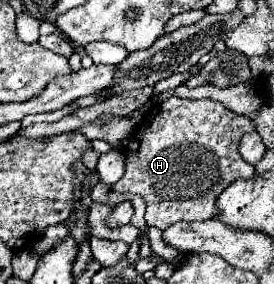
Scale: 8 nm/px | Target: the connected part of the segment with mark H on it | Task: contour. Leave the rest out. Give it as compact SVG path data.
M170 97L170 99L154 105L154 107L144 115L144 119L146 119L146 121L138 125L138 131L134 133L134 139L132 139L130 145L126 147L126 151L128 151L128 153L126 153L126 173L124 173L124 177L122 177L118 183L112 185L112 191L130 193L130 195L132 195L132 193L138 193L138 195L144 199L144 203L146 203L146 223L148 223L150 227L158 227L160 231L164 231L166 227L170 227L170 225L174 225L174 223L178 223L178 221L206 221L206 219L212 219L212 217L218 215L218 209L216 209L216 199L218 199L218 195L220 195L234 179L238 179L238 177L248 179L250 175L254 175L254 165L246 163L246 161L238 155L238 139L240 139L246 131L256 129L256 127L254 127L254 123L252 123L248 117L236 115L236 113L228 111L222 103L212 101L212 99L198 99L198 101L194 101L194 99Z

